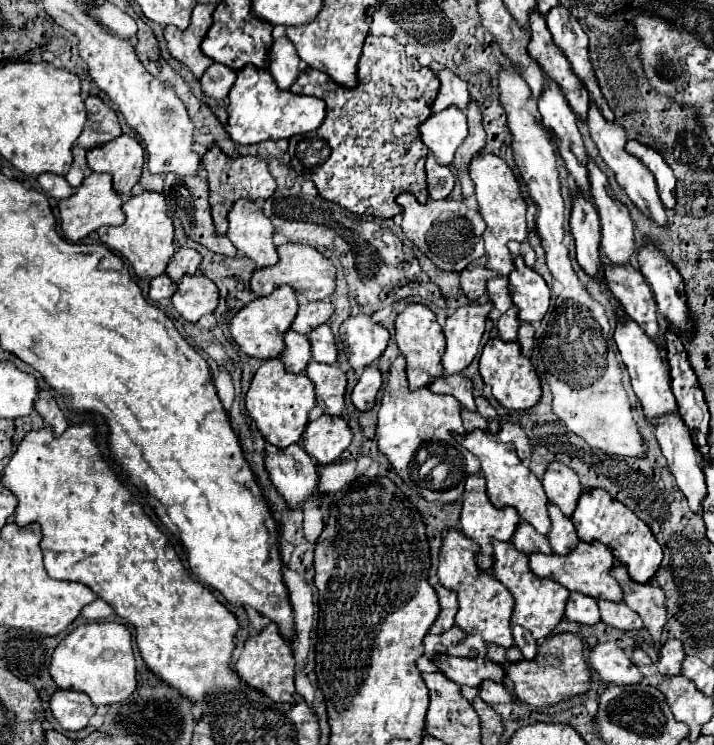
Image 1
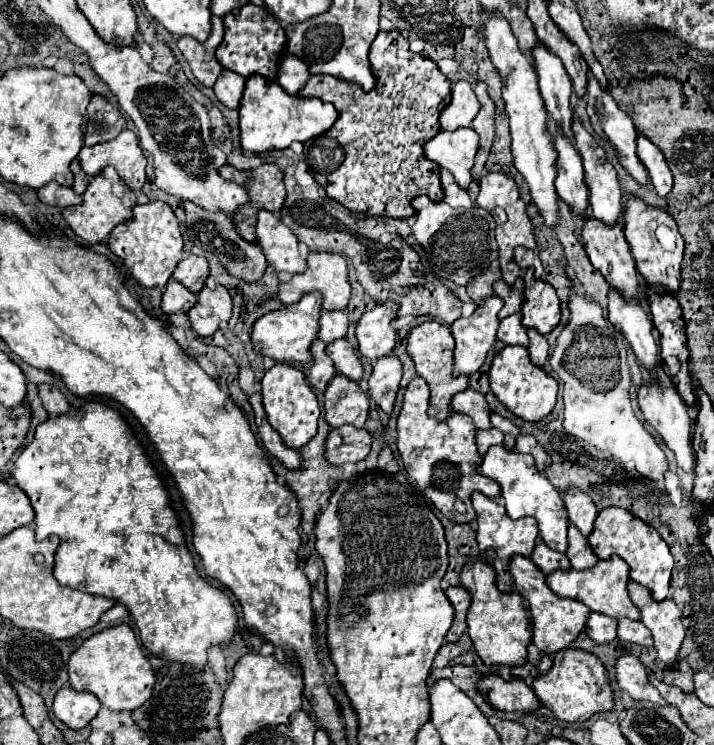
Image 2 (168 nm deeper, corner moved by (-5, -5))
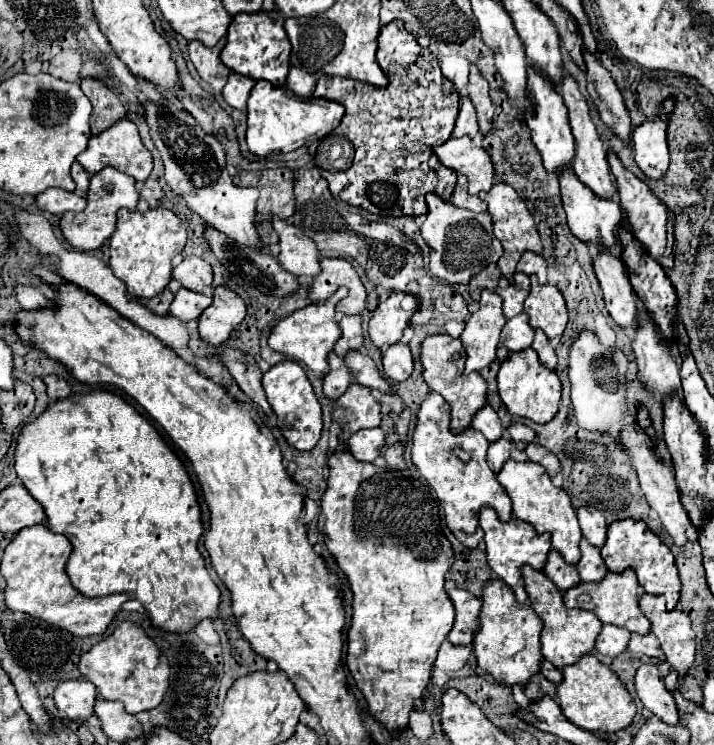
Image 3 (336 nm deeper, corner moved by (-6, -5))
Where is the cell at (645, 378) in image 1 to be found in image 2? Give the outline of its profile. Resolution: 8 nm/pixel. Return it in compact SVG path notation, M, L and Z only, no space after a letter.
M609 289L609 321L631 343L637 359L649 373L657 369L657 337L643 297L625 299L617 289Z

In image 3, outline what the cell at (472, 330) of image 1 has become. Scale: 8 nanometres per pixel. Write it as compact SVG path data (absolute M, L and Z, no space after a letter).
M482 291L478 303L480 309L468 317L460 335L460 341L466 349L466 375L488 367L496 359L500 331L506 323L502 315L502 297L498 293Z

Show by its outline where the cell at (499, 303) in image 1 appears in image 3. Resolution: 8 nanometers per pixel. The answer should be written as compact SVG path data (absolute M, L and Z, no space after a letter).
M514 273L514 283L508 283L506 277L500 277L496 293L504 299L504 305L502 305L504 317L512 319L524 309L524 299L530 293L530 279L524 273Z

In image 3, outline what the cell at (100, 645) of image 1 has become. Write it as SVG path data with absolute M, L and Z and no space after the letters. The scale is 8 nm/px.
M132 621L120 623L106 639L96 643L80 657L78 671L84 679L96 685L100 697L106 701L122 701L126 713L140 713L158 707L168 689L170 667L166 657L158 651L152 639Z

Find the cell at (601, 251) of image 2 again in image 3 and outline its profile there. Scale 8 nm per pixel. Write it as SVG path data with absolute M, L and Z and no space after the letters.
M572 171L560 175L560 193L564 211L568 215L568 227L576 239L588 245L596 245L604 251L610 251L614 245L618 245L618 227L624 223L624 213L618 205L618 199L598 199L586 185L578 181L578 177L574 177Z

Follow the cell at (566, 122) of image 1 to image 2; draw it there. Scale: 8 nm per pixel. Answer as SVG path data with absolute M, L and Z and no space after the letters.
M537 41L537 45L531 49L531 55L533 55L537 79L539 79L539 91L545 101L545 109L555 119L557 127L569 139L573 139L573 133L569 133L569 125L573 119L571 77L567 75L561 59L557 55L553 55L541 41Z

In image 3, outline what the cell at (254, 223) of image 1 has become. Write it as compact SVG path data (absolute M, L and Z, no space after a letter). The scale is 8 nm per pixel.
M272 217L272 227L280 237L280 253L278 253L278 261L280 265L296 275L296 277L314 277L320 273L320 253L314 245L314 241L310 237L306 237L302 233L302 229Z

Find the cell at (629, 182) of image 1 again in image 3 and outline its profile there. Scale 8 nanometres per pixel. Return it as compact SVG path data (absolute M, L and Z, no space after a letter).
M584 51L584 61L586 61L586 77L588 77L588 93L598 109L600 119L604 125L610 125L610 129L616 133L616 137L622 143L630 143L632 135L632 125L630 125L630 115L624 105L624 99L612 79L612 75L600 65L598 57Z

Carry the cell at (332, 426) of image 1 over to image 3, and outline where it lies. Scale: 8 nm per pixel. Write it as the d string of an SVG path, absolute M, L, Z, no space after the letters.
M380 427L374 429L360 429L360 433L352 433L348 437L348 451L358 461L374 461L384 447L384 431Z

